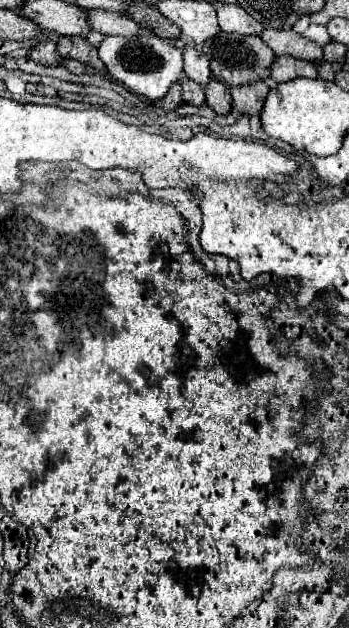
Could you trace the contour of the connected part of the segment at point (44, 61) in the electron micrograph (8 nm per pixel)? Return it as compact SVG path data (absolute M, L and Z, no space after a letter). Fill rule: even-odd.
M42 41L42 43L38 43L32 49L32 53L30 53L30 59L34 63L40 63L40 65L58 65L56 57L58 57L58 53L56 53L56 43L54 41Z

